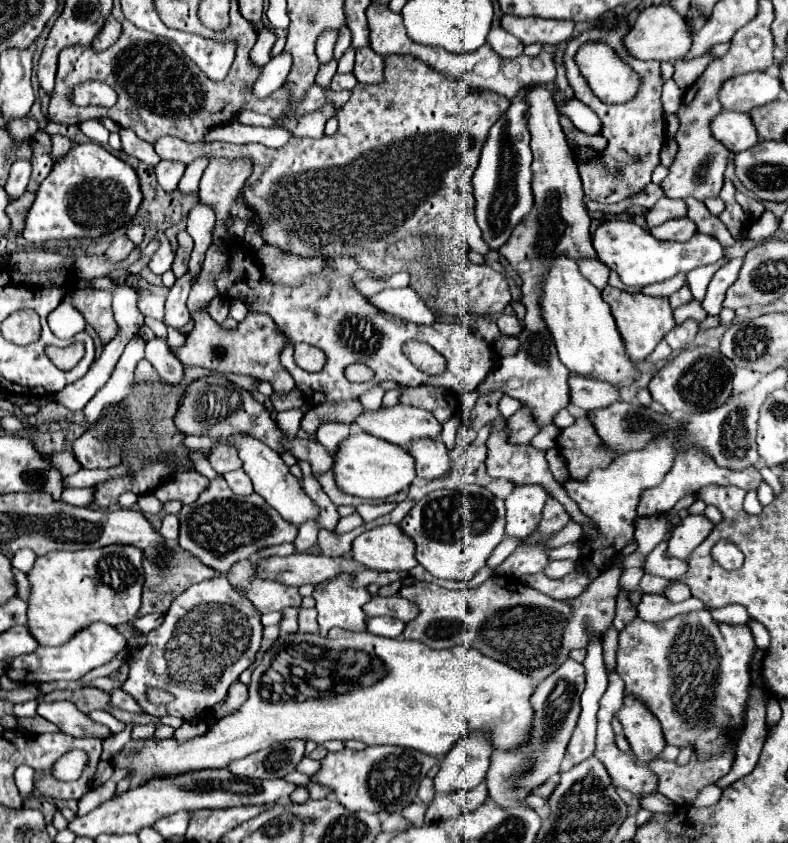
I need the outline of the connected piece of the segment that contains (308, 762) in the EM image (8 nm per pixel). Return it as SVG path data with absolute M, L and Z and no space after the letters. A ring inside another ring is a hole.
M304 756L302 758L302 762L298 764L298 772L302 772L302 774L308 774L308 776L312 776L314 772L318 772L318 768L320 768L320 762L318 760L312 760L312 758L308 758L308 756Z

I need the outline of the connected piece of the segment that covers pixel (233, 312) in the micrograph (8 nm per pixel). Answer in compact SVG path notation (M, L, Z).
M234 298L234 300L230 302L230 316L232 316L232 318L236 318L236 320L240 322L240 320L244 320L244 318L246 318L246 314L248 314L246 304L244 304L240 298Z

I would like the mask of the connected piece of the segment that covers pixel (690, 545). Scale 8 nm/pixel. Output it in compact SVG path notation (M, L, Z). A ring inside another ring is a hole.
M702 514L696 516L686 516L672 532L668 538L668 548L666 556L668 558L678 558L678 560L688 560L688 554L694 552L702 544L702 540L710 534L714 524L704 518Z

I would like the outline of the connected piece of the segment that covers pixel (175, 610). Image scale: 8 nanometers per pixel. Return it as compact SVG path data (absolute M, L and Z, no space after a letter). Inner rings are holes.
M224 576L192 584L176 596L160 628L134 638L130 624L118 626L130 650L130 674L122 690L130 694L144 712L158 718L162 718L164 712L182 720L204 718L226 698L230 684L252 666L260 650L262 628L260 612L256 612L254 604L246 596L240 596ZM148 686L172 692L176 700L166 706L150 704L146 700Z

